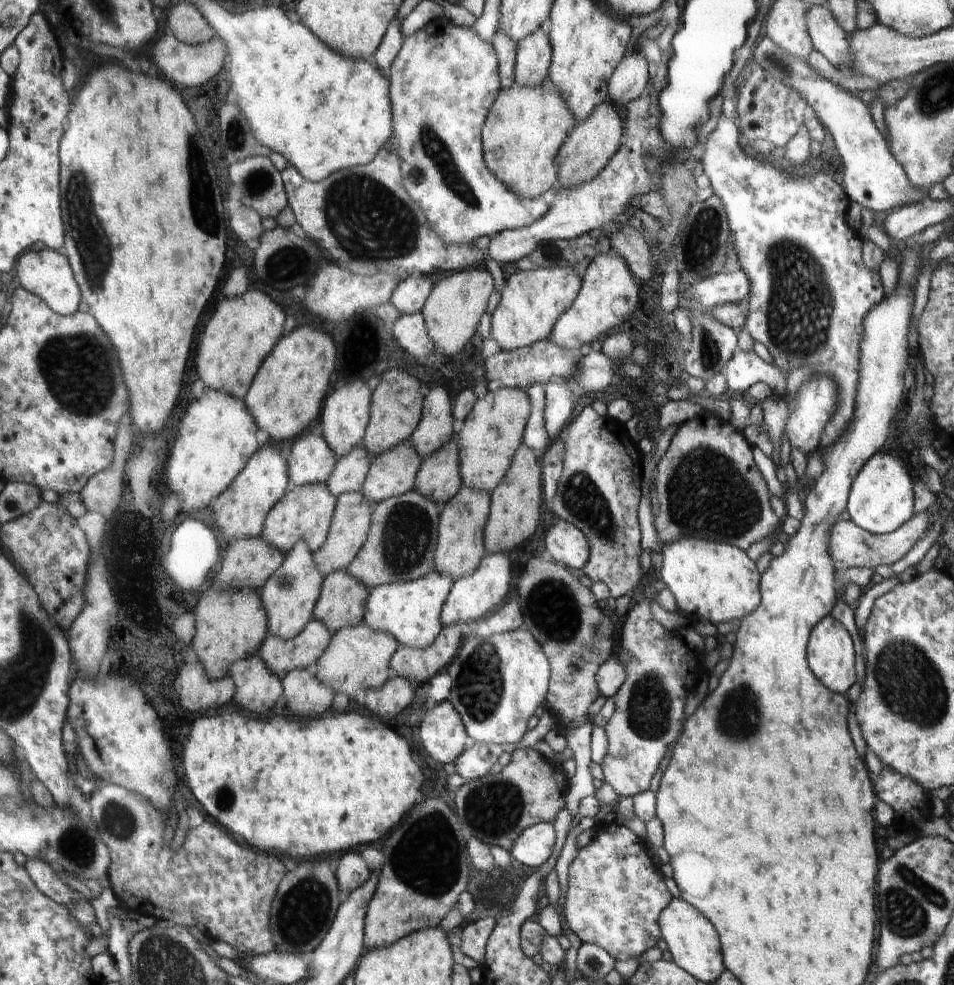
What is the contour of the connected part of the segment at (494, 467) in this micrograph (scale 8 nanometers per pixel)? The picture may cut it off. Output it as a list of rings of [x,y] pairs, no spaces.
[[[500,385],[496,392],[488,390],[483,398],[477,400],[457,438],[463,484],[472,490],[492,493],[492,490],[504,480],[516,450],[523,442],[530,412],[530,398],[522,388]]]

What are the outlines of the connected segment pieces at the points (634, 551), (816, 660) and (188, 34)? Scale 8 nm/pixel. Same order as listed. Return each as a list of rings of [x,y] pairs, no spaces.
[[[591,405],[585,406],[566,427],[564,461],[554,500],[549,503],[550,510],[565,522],[580,528],[590,546],[590,558],[579,571],[592,582],[602,582],[615,599],[630,595],[641,587],[645,576],[639,558],[642,554],[641,531],[638,521],[638,508],[641,492],[642,453],[637,444],[627,435],[626,426],[610,416],[600,416]]]
[[[831,615],[814,626],[806,650],[806,660],[812,674],[832,692],[846,694],[857,681],[853,641],[846,628]]]
[[[188,2],[178,4],[168,12],[167,24],[176,39],[190,46],[202,44],[206,40],[212,40],[212,36],[216,36],[210,24]]]

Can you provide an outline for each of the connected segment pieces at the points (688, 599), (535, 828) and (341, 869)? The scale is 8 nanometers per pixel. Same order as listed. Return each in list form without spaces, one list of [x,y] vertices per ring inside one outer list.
[[[680,538],[662,546],[660,560],[662,581],[676,598],[676,610],[687,617],[690,625],[698,620],[706,620],[716,626],[726,622],[740,622],[760,606],[761,575],[748,554],[736,546]]]
[[[540,822],[526,828],[520,834],[509,855],[524,866],[540,868],[552,856],[555,842],[554,824]]]
[[[348,850],[337,857],[338,866],[336,866],[335,874],[336,880],[338,880],[338,889],[343,896],[354,892],[356,888],[360,888],[368,882],[371,871],[360,852]]]

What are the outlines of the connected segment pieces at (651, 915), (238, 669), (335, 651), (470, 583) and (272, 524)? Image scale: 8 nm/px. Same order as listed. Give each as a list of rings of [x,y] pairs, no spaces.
[[[608,818],[607,824],[597,830],[590,844],[579,850],[568,868],[565,905],[568,926],[582,943],[600,946],[616,961],[638,959],[648,948],[656,947],[661,938],[658,916],[673,898],[664,881],[665,876],[658,872],[646,852],[645,842],[630,828]]]
[[[258,654],[235,661],[229,674],[238,686],[234,705],[254,716],[274,708],[282,696],[283,677],[274,674]]]
[[[364,620],[356,626],[342,628],[332,635],[327,650],[320,656],[314,672],[322,684],[330,686],[334,693],[344,692],[346,696],[361,696],[366,688],[382,688],[392,677],[390,660],[398,648],[398,642],[388,632],[372,630]]]
[[[486,552],[478,568],[474,570],[474,574],[453,582],[441,611],[440,622],[443,626],[452,626],[459,622],[474,622],[490,612],[496,612],[510,592],[511,579],[512,572],[508,554]]]
[[[314,483],[290,487],[286,492],[286,502],[282,502],[278,510],[269,511],[261,536],[264,536],[264,542],[268,542],[285,556],[301,540],[308,544],[310,550],[316,552],[328,540],[336,507],[336,496],[330,492],[328,484]]]

